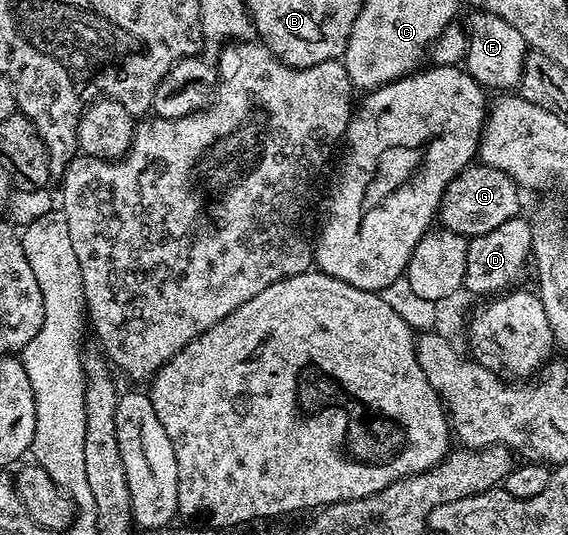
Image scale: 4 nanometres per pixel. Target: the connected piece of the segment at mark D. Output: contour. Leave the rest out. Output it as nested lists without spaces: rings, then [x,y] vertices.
[[[518,215],[489,234],[470,237],[463,288],[475,296],[487,296],[483,298],[506,293],[512,286],[518,285],[515,283],[522,278],[526,268],[528,271],[531,259],[531,221]]]

